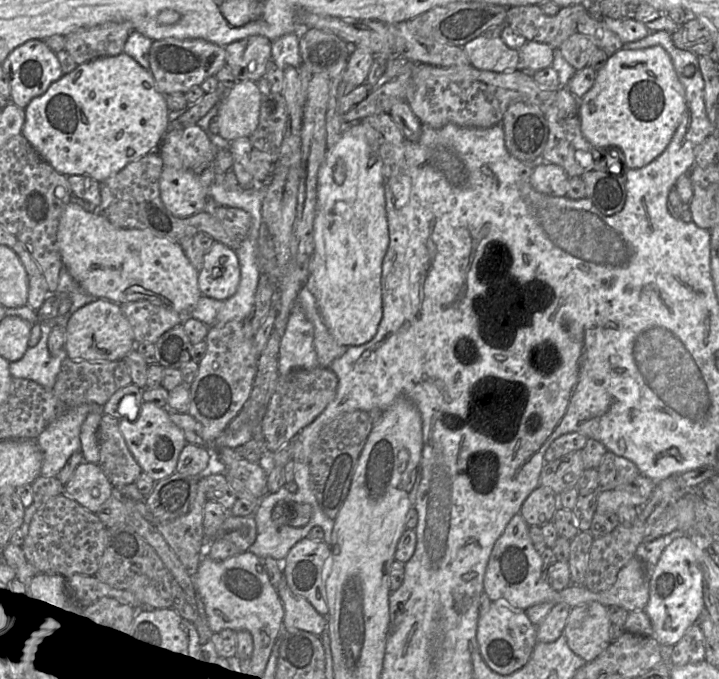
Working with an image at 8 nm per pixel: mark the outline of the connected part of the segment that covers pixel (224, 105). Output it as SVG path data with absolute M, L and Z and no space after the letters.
M240 81L231 87L219 101L216 115L219 121L219 135L231 142L241 137L249 138L258 125L261 92L254 81Z

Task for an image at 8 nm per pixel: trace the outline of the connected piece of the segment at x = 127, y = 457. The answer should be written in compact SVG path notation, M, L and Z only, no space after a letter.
M102 415L97 430L97 444L97 466L112 488L130 485L140 477L141 469L125 445L119 431L118 419Z

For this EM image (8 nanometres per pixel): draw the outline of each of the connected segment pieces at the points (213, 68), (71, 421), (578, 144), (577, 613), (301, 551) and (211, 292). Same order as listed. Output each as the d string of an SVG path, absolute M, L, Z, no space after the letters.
M165 38L153 41L150 53L150 72L157 87L164 95L175 92L186 93L193 86L200 86L209 76L226 65L225 47L204 39Z
M82 404L53 421L33 440L42 455L36 479L52 479L70 456L80 451L80 428L89 413L102 415L102 406Z
M567 87L556 91L553 104L545 113L548 124L548 140L542 152L544 163L555 164L564 169L569 177L581 177L585 172L593 170L593 162L603 150L595 149L583 136L579 117L579 100Z
M589 602L571 608L563 636L568 647L585 662L599 656L611 643L607 606Z
M323 539L297 542L282 564L285 581L296 596L307 600L318 614L328 615L325 581L331 569L331 549Z
M214 241L203 255L198 287L203 296L219 301L232 297L240 282L240 266L235 251Z

